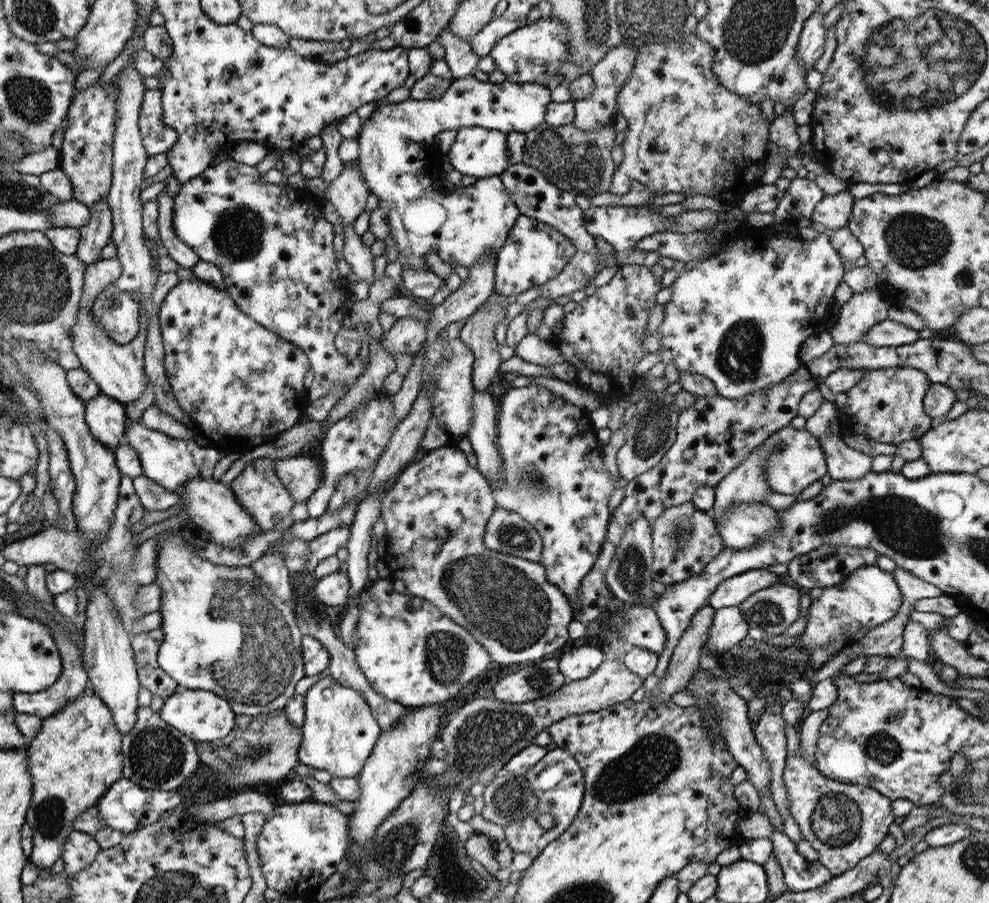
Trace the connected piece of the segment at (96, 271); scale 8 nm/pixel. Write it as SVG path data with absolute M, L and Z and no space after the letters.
M115 257L104 260L97 259L96 262L86 266L82 277L79 307L89 308L93 304L93 300L114 283L120 273L120 264Z

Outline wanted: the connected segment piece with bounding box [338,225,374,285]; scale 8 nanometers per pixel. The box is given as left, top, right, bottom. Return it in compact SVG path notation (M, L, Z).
M351 225L339 226L338 232L344 237L342 259L349 265L350 272L357 276L358 281L371 285L374 257L370 250L360 242Z

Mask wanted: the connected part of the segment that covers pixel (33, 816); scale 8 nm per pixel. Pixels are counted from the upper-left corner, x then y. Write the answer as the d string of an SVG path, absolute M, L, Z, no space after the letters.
M82 692L70 704L43 719L37 735L27 741L24 754L32 788L31 802L25 813L26 824L32 831L32 849L27 858L33 865L41 870L49 870L55 860L61 857L63 843L72 831L75 816L83 809L96 806L107 787L122 777L121 740L122 735L115 729L107 706L94 692Z

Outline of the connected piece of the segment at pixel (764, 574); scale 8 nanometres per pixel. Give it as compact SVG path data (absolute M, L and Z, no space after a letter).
M767 569L747 570L747 572L742 572L737 576L721 580L715 586L715 590L709 594L706 604L714 609L738 606L753 592L775 586L781 582L788 582L784 574L778 575L767 571Z

